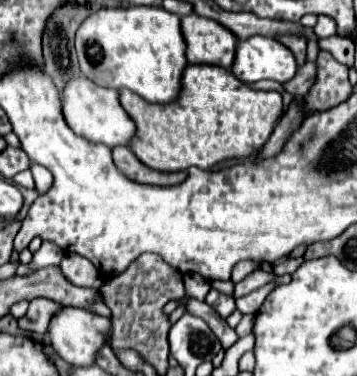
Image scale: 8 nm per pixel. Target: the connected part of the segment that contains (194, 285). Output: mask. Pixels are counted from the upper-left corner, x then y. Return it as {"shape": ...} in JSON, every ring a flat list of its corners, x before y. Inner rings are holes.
{"shape":[[186,274,184,288,186,288,186,296,196,298,196,300,204,300,210,290,210,282,206,278,200,278,198,274]]}

